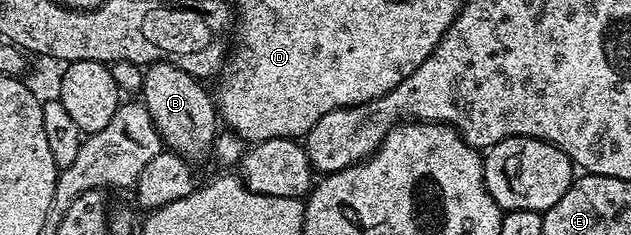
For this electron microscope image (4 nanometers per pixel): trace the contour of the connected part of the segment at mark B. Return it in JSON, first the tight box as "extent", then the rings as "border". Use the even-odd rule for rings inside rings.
{"extent":[142,63,218,161],"border":[[[173,63],[147,64],[142,88],[142,102],[158,129],[163,146],[183,159],[197,161],[213,150],[218,134],[218,107],[208,96],[203,82],[178,69]]]}

